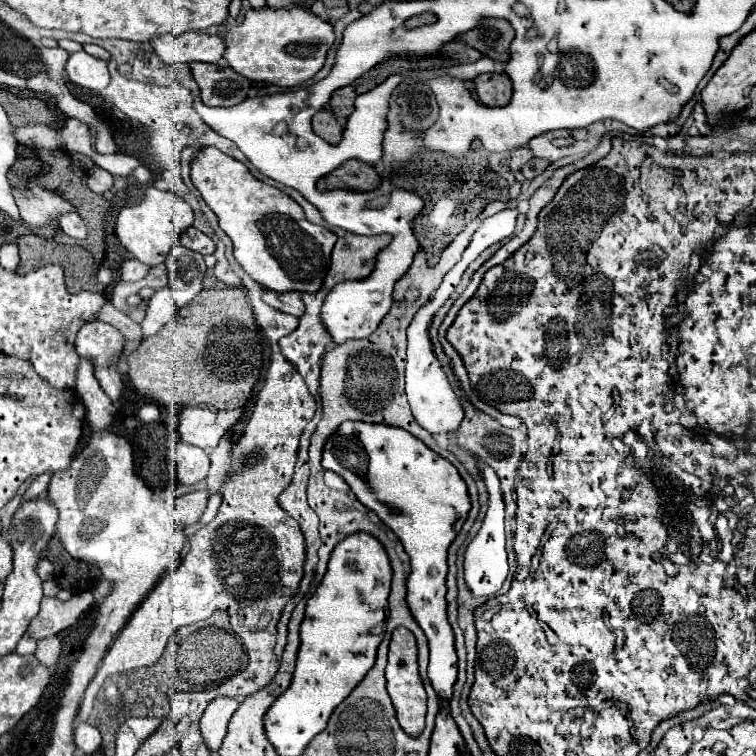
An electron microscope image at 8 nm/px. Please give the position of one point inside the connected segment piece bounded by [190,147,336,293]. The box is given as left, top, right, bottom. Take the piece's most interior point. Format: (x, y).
(276, 246)

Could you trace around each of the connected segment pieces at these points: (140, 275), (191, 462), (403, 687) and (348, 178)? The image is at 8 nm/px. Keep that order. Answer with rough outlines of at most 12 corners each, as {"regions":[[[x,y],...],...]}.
{"regions":[[[128,259],[122,263],[122,281],[140,281],[150,267]],[[178,441],[174,473],[180,483],[206,479],[210,459],[200,447]],[[412,631],[390,641],[386,681],[398,723],[422,733],[426,691]],[[346,161],[318,181],[320,191],[372,191],[378,171]]]}

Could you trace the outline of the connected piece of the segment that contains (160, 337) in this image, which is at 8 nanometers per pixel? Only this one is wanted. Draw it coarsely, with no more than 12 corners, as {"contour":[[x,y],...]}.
{"contour":[[242,285],[204,289],[128,355],[162,405],[238,409],[262,345]]}

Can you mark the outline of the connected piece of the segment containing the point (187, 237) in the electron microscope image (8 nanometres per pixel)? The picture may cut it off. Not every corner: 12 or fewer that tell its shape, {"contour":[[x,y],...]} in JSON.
{"contour":[[194,227],[182,235],[184,247],[208,255],[216,251],[208,235]]}

